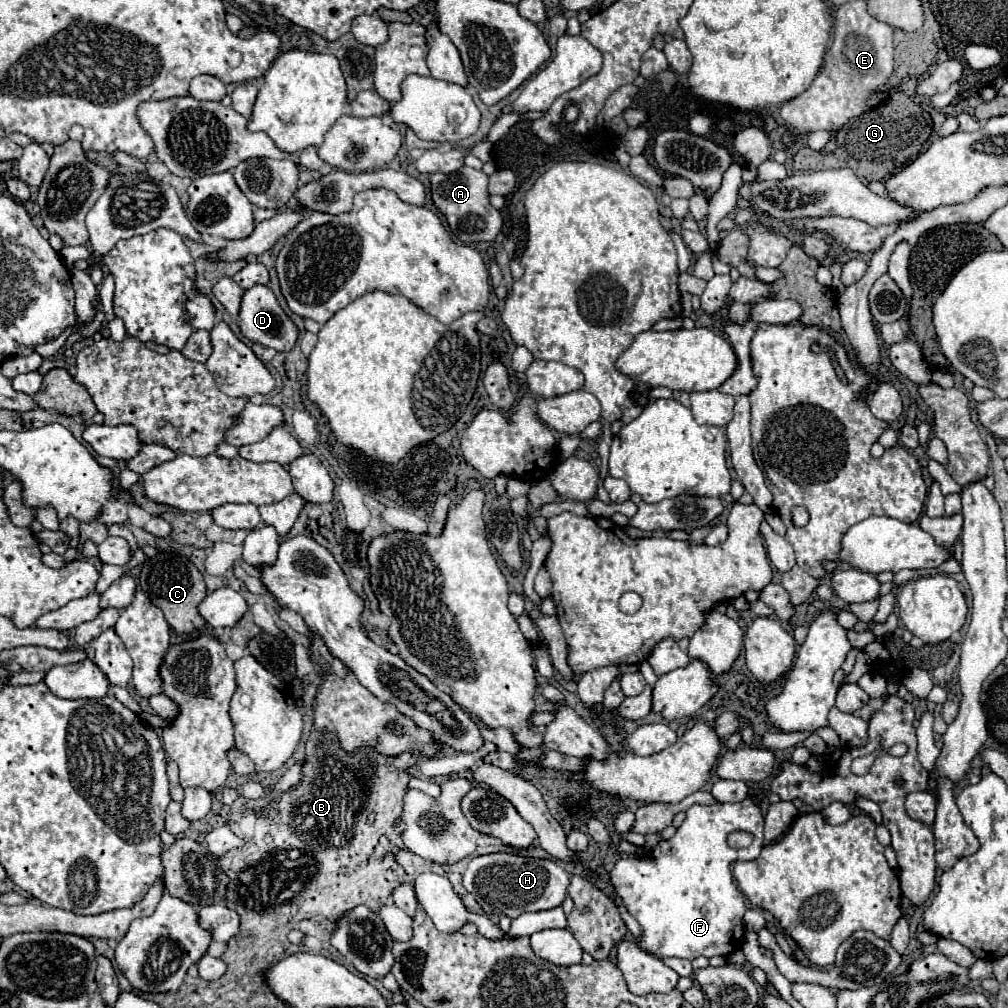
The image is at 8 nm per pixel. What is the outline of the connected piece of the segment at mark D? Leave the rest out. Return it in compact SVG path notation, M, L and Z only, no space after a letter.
M257 285L257 287L243 291L241 311L239 311L239 329L249 341L259 343L263 347L271 347L275 351L291 351L295 347L297 335L299 335L297 327L287 317L287 313L281 309L273 291L267 285Z

